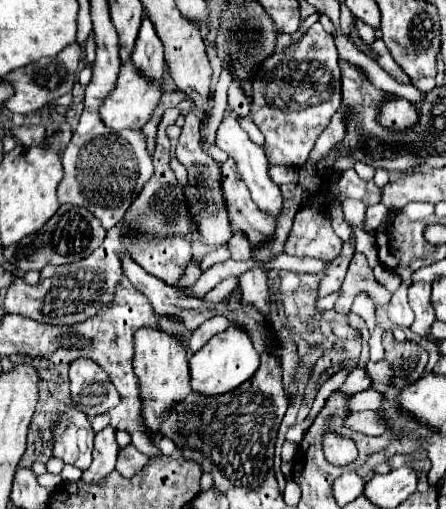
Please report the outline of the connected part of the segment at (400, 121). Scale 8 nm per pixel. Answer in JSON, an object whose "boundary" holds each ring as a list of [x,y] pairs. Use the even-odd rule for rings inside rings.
{"boundary":[[[392,99],[380,105],[378,121],[388,129],[408,129],[414,127],[418,121],[416,107],[408,99]]]}

